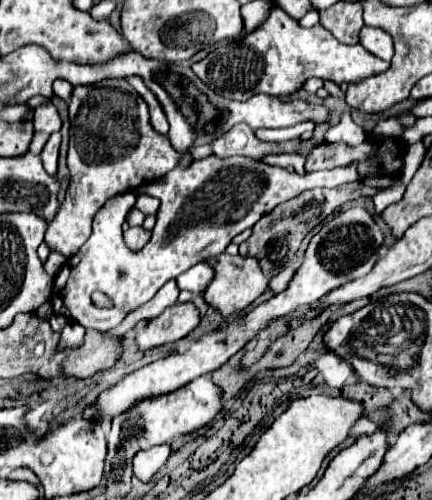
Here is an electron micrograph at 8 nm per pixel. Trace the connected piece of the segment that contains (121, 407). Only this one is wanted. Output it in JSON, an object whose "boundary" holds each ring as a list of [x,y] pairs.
{"boundary":[[[354,206],[346,212],[334,212],[334,216],[326,224],[322,224],[320,230],[314,234],[302,266],[298,268],[290,286],[284,292],[260,304],[256,310],[248,312],[244,318],[230,322],[226,328],[220,328],[216,332],[202,336],[200,342],[194,344],[184,354],[170,354],[162,360],[156,360],[144,368],[134,370],[116,386],[106,388],[94,402],[94,410],[102,420],[112,422],[116,414],[124,414],[124,410],[130,410],[132,406],[136,406],[136,402],[158,398],[160,394],[170,394],[172,390],[178,390],[180,386],[196,380],[198,376],[212,374],[216,368],[228,362],[236,352],[240,352],[248,342],[252,342],[272,320],[294,312],[302,304],[318,302],[322,296],[326,296],[334,288],[350,280],[356,280],[360,276],[366,276],[378,258],[380,246],[382,246],[382,232],[368,210],[364,210],[362,206]]]}

